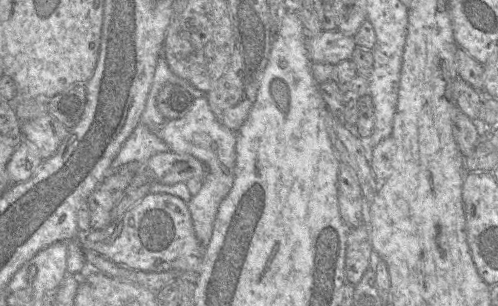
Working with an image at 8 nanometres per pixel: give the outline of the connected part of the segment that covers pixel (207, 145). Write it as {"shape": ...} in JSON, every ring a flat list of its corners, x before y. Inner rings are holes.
{"shape":[[161,56,157,62,146,106,140,118,140,123,147,126,152,133,162,139,172,152,192,155,207,167,207,174,202,181,190,179,185,182,192,196,187,205,193,228,203,247,206,247,210,242,219,206,233,186,237,142,237,133,219,123,205,95,206,93,194,87,187,80,175,75,169,68,166,59],[167,83,183,87,193,98,190,110,181,118,168,120,157,108,158,94]]}

